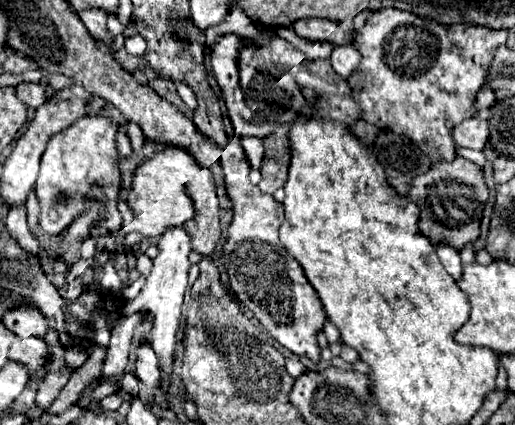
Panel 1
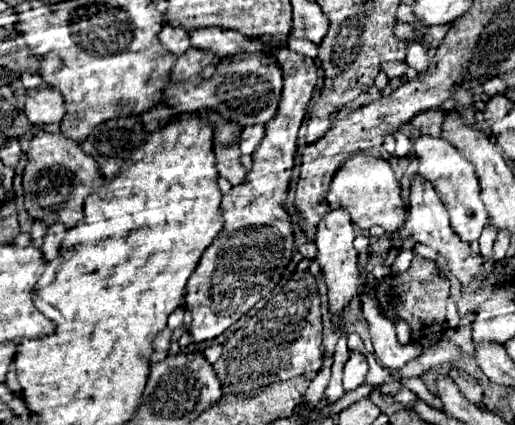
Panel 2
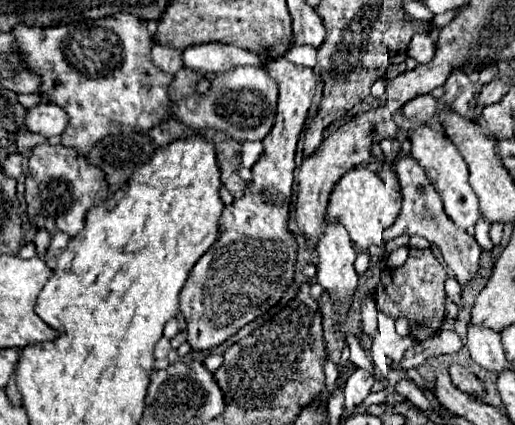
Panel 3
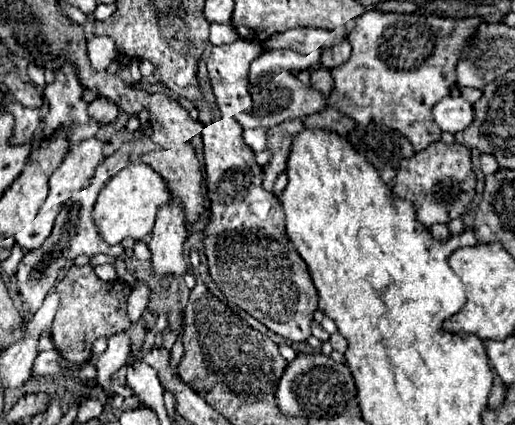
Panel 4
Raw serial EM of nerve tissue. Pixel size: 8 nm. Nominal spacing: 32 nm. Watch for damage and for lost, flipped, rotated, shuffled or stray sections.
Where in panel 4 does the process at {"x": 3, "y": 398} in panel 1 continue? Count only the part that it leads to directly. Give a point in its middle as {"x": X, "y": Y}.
{"x": 13, "y": 368}

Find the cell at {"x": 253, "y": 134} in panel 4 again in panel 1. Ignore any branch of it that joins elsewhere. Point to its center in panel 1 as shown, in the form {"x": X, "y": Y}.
{"x": 253, "y": 148}

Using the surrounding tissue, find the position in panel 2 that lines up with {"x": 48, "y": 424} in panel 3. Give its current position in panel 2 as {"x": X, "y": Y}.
{"x": 47, "y": 416}

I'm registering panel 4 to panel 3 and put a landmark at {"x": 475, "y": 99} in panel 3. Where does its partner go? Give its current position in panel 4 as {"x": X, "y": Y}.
{"x": 46, "y": 105}

